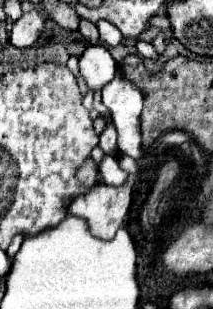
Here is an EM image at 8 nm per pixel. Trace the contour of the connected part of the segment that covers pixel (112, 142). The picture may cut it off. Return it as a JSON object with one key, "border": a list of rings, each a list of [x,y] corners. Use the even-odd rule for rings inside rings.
{"border":[[[108,124],[108,126],[104,128],[104,132],[100,134],[100,148],[102,148],[102,152],[106,152],[108,156],[118,156],[118,144],[116,144],[114,124]]]}

